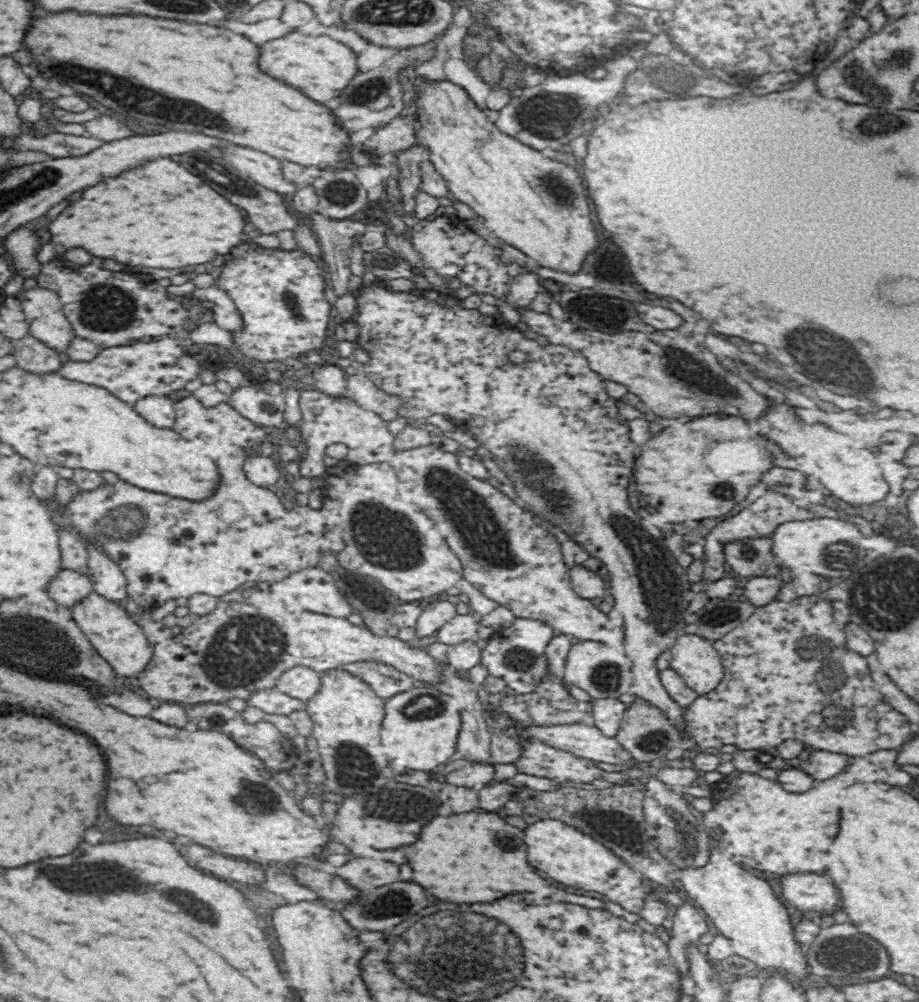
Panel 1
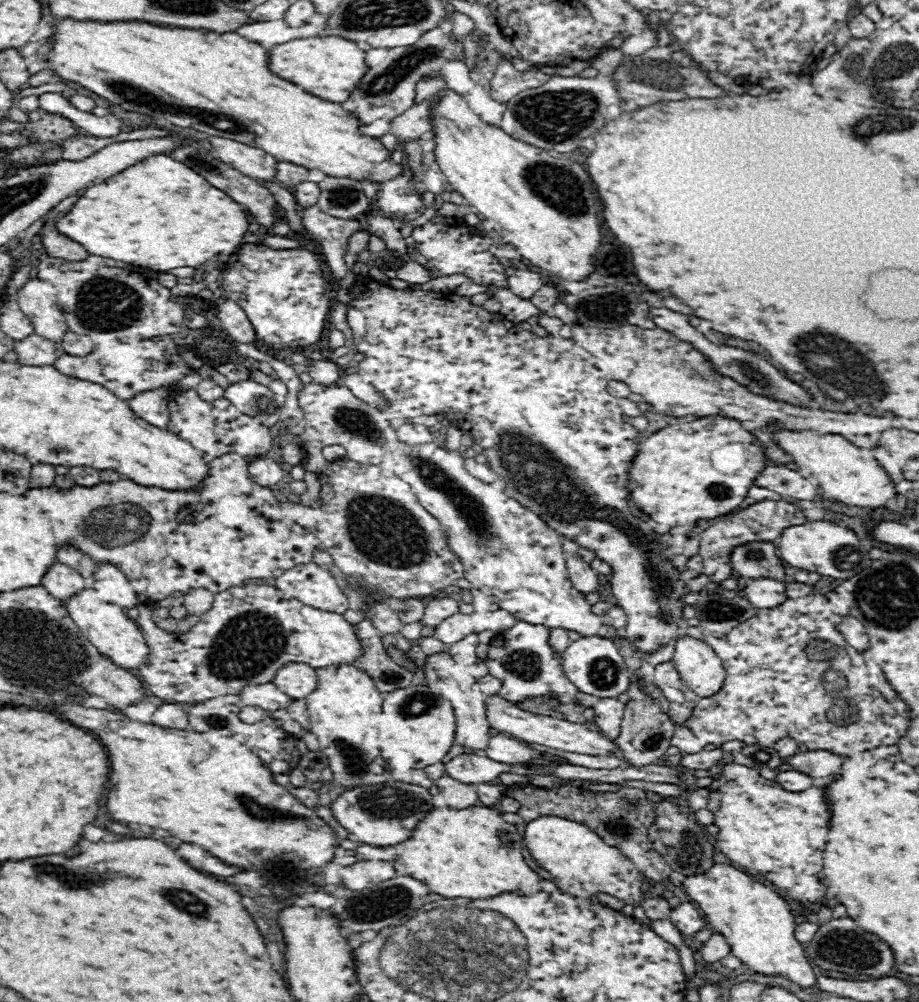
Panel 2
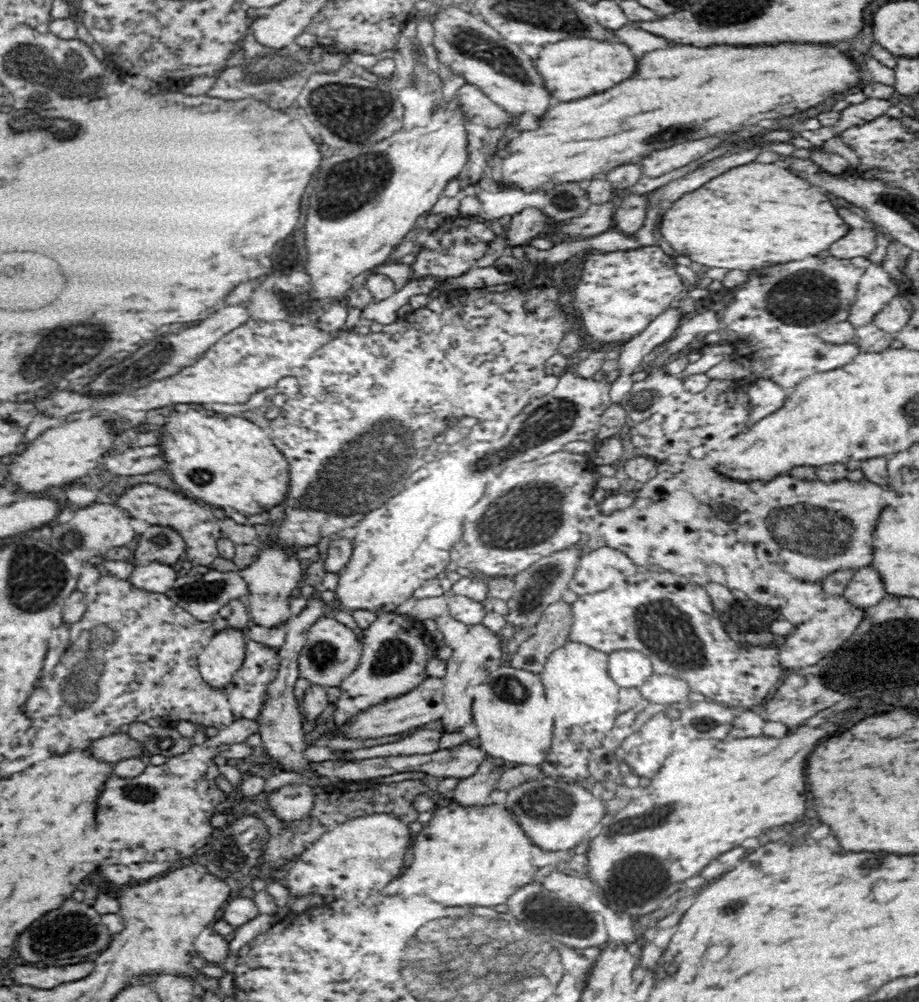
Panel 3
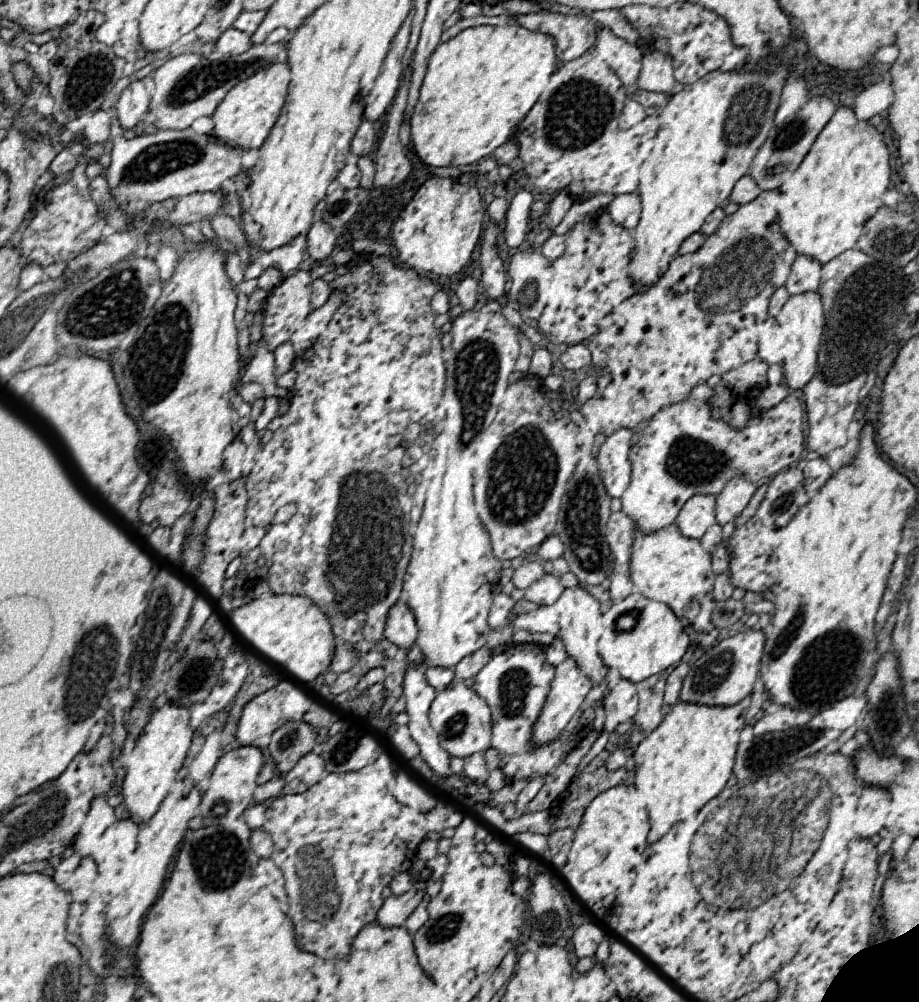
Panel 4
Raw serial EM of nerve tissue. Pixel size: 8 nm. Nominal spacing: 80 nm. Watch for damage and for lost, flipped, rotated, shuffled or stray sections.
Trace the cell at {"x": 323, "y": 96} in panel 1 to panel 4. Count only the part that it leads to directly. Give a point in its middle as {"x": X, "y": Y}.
{"x": 245, "y": 116}

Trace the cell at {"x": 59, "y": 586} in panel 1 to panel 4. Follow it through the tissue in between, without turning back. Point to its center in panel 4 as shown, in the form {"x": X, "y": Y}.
{"x": 805, "y": 276}

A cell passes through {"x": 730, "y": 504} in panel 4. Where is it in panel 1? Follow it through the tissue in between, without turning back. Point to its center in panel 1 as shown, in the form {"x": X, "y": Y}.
{"x": 270, "y": 701}

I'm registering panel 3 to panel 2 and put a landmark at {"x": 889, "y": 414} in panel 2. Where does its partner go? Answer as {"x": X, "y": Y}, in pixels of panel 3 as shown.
{"x": 26, "y": 390}

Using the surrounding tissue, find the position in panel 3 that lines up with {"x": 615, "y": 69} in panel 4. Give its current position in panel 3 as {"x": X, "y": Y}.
{"x": 863, "y": 287}

